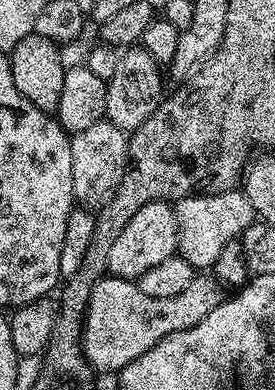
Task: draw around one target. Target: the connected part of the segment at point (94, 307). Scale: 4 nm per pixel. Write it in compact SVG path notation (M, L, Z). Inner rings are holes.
M106 275L93 284L85 308L81 352L98 374L116 374L167 335L195 327L195 323L199 323L199 319L203 319L203 315L211 312L222 300L223 286L212 275L195 275L183 291L170 297L143 295L132 280Z

